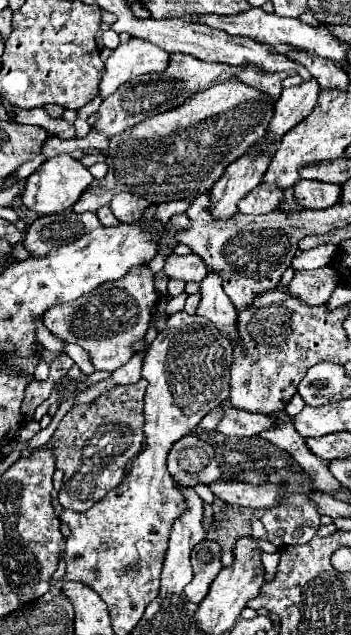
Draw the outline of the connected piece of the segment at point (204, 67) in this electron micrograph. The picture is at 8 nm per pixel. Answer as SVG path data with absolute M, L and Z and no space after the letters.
M172 54L170 56L170 64L164 72L154 72L154 74L144 74L138 76L126 84L122 84L114 94L110 94L108 98L104 98L104 102L100 104L100 118L96 122L96 130L104 132L108 138L124 132L126 128L172 108L178 108L180 104L184 104L188 98L192 98L194 94L210 88L212 84L218 82L226 82L226 80L240 80L246 86L256 88L258 92L270 96L270 100L278 100L280 92L282 92L282 80L292 76L296 72L264 72L262 68L256 68L254 64L246 64L246 66L230 66L230 64L214 64L214 62L202 62L194 56L188 54Z

